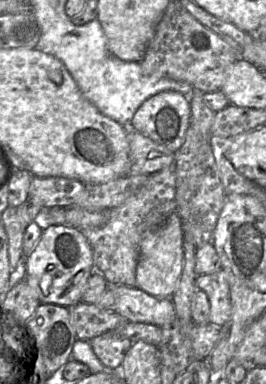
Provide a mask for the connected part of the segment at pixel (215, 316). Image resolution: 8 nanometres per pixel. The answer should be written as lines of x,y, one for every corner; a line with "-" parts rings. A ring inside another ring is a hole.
220,269
211,274
198,275
195,284
208,297
210,323
222,327
231,316
230,290
225,273

